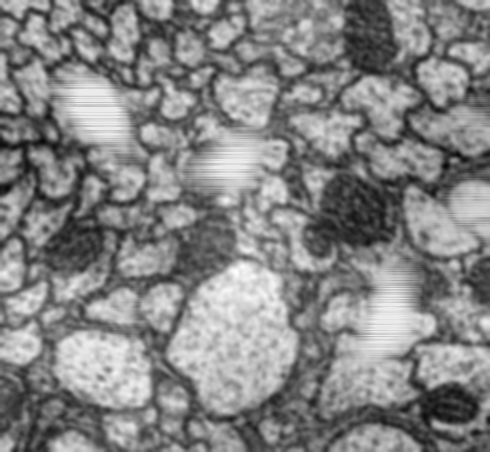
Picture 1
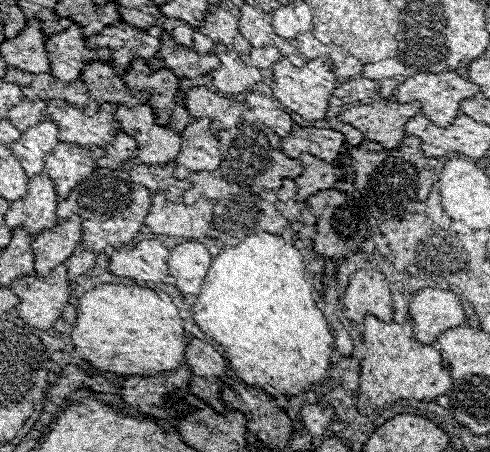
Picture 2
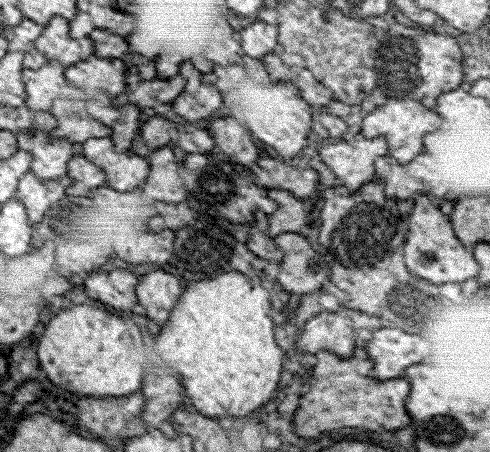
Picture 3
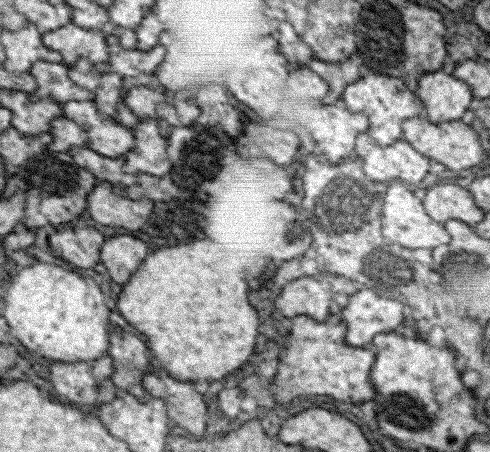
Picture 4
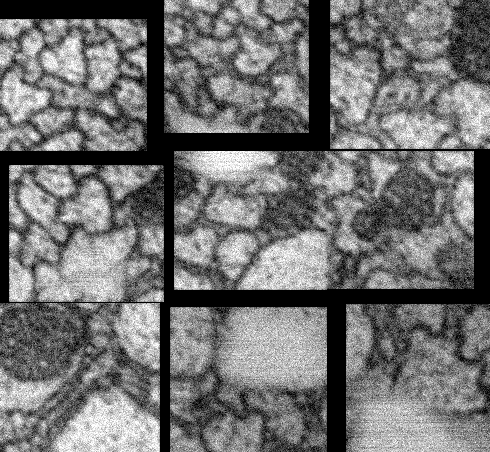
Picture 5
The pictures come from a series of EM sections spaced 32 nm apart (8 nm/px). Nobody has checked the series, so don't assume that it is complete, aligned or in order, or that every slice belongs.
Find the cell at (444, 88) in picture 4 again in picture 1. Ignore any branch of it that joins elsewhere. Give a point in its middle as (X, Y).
(444, 82)

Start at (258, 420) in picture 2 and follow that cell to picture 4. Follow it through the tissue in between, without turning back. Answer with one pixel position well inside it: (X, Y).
(185, 407)

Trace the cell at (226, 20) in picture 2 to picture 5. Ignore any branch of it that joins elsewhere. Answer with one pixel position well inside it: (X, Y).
(244, 7)

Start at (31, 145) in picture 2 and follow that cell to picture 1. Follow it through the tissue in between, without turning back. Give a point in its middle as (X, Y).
(6, 214)

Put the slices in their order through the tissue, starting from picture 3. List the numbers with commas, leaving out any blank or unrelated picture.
3, 4, 1, 5, 2

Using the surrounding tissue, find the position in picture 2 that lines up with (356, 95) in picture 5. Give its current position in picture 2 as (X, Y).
(310, 99)

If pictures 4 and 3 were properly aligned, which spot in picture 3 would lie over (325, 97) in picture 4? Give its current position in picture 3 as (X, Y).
(347, 133)

